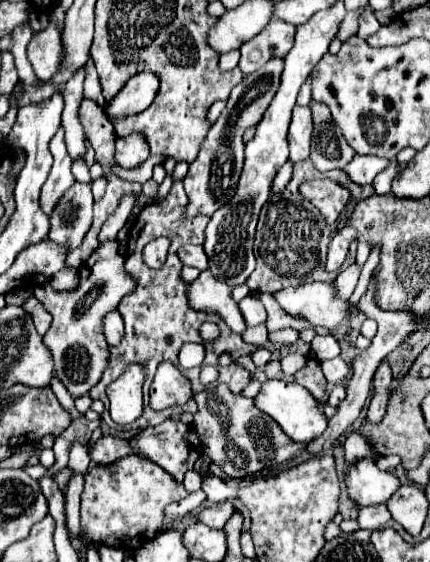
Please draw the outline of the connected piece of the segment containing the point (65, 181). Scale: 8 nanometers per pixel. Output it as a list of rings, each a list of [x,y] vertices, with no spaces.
[[[62,126],[54,134],[54,138],[50,140],[50,152],[52,152],[54,164],[52,164],[48,180],[42,186],[42,196],[40,196],[40,206],[46,214],[52,214],[60,196],[74,184],[74,176],[70,172],[72,160],[66,152],[66,146],[64,146],[64,128]]]

